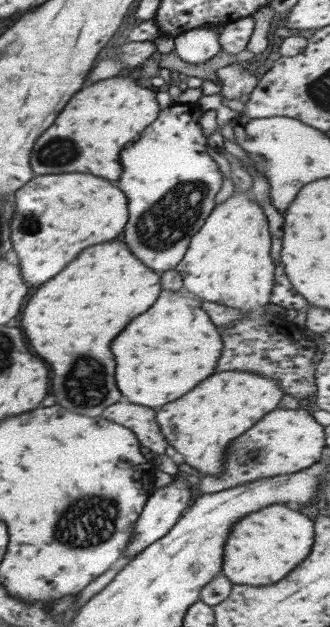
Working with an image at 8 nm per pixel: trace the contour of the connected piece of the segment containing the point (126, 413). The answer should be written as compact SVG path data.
M120 400L117 404L112 404L105 408L103 418L131 430L140 446L149 448L151 452L157 455L157 464L153 464L154 470L165 472L172 476L178 472L177 465L172 462L170 457L165 455L164 451L167 442L157 424L156 410L145 408L145 406L127 404L125 400Z

